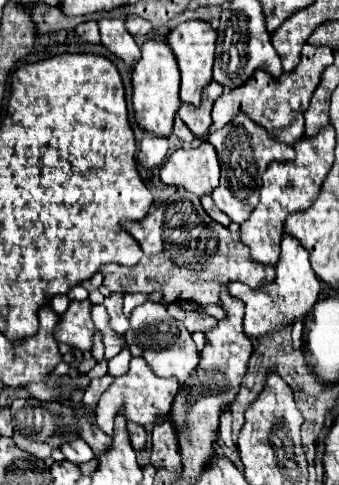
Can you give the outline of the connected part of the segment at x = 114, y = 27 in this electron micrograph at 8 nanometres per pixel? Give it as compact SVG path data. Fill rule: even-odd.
M122 16L100 18L98 26L100 26L100 36L104 46L108 46L110 52L120 56L128 66L132 66L140 58L140 48L134 42L134 38L128 34Z

